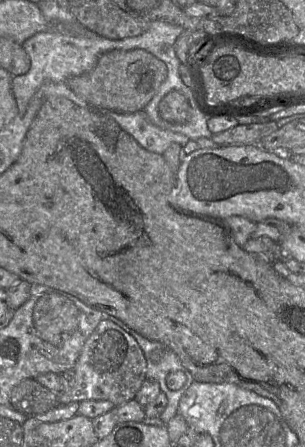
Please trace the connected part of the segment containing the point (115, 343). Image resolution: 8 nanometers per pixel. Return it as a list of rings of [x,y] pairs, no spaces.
[[[102,319],[86,339],[73,371],[74,385],[68,392],[58,395],[58,405],[80,403],[85,400],[107,400],[116,407],[135,399],[137,391],[146,378],[146,358],[136,340],[129,333],[109,319]]]

